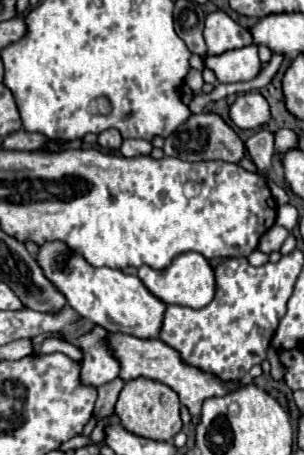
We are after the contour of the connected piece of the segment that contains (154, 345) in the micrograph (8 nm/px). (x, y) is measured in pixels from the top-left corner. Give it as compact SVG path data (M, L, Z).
M114 333L112 341L110 341L110 347L112 347L114 355L120 361L120 367L122 367L120 377L124 381L132 381L132 379L144 377L144 379L152 379L152 381L160 381L160 383L168 385L172 391L178 393L180 403L184 407L188 407L192 417L200 415L202 403L206 399L228 395L228 393L236 391L242 385L240 381L222 381L214 373L208 373L208 371L202 371L202 369L198 369L194 365L184 363L180 353L176 349L172 349L170 345L166 345L164 341L160 341L160 339L138 339L138 337L132 337L132 335L124 335L124 333L116 335Z

